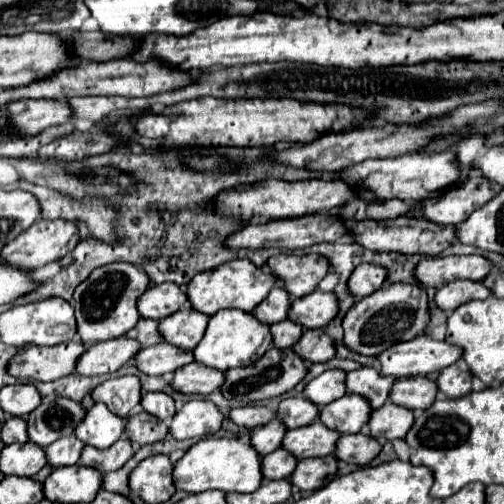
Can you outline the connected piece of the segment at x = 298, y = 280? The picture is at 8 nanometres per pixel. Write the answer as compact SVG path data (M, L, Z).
M279 253L267 261L271 271L285 281L285 289L293 297L303 297L317 289L321 279L329 273L329 259L323 255L289 255Z

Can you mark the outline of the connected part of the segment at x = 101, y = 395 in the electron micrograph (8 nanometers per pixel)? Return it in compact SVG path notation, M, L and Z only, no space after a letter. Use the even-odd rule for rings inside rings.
M137 375L115 377L97 385L91 395L95 401L103 401L119 417L127 417L129 411L141 401L141 381ZM115 397L121 403L115 403Z

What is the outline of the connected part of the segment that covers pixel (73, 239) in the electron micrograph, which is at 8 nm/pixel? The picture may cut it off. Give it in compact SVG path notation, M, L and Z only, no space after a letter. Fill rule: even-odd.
M39 219L35 225L31 225L27 231L23 231L15 241L9 241L3 249L1 255L9 265L15 265L19 269L33 271L37 267L43 267L51 261L59 261L67 253L75 249L75 245L81 241L77 221L65 221L65 219Z

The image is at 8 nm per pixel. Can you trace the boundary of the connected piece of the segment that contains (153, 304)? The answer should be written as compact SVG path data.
M169 281L169 283L161 283L147 289L147 293L139 297L137 307L139 307L141 317L161 321L173 315L175 311L179 311L185 303L187 303L187 295L179 289L179 285Z

